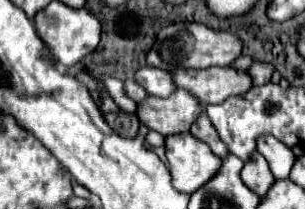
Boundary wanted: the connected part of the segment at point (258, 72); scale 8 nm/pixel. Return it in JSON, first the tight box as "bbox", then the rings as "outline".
{"bbox":[248,63,274,85],"outline":[[[252,63],[250,69],[248,69],[248,75],[252,79],[252,85],[264,85],[264,83],[268,83],[272,71],[274,69],[268,63]]]}

